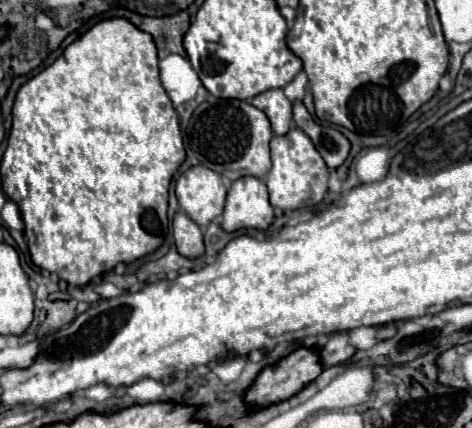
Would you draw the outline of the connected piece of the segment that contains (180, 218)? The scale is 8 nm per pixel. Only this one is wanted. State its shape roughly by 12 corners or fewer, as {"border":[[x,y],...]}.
{"border":[[182,210],[174,216],[174,240],[182,256],[204,254],[204,234]]}

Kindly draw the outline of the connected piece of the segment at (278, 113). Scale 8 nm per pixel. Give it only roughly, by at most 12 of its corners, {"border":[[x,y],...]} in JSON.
{"border":[[266,90],[250,100],[268,114],[276,136],[294,126],[292,102],[282,90]]}

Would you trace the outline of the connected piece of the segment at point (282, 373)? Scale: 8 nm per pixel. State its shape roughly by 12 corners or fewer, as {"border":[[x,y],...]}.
{"border":[[318,348],[266,366],[246,402],[288,400],[324,370]]}

